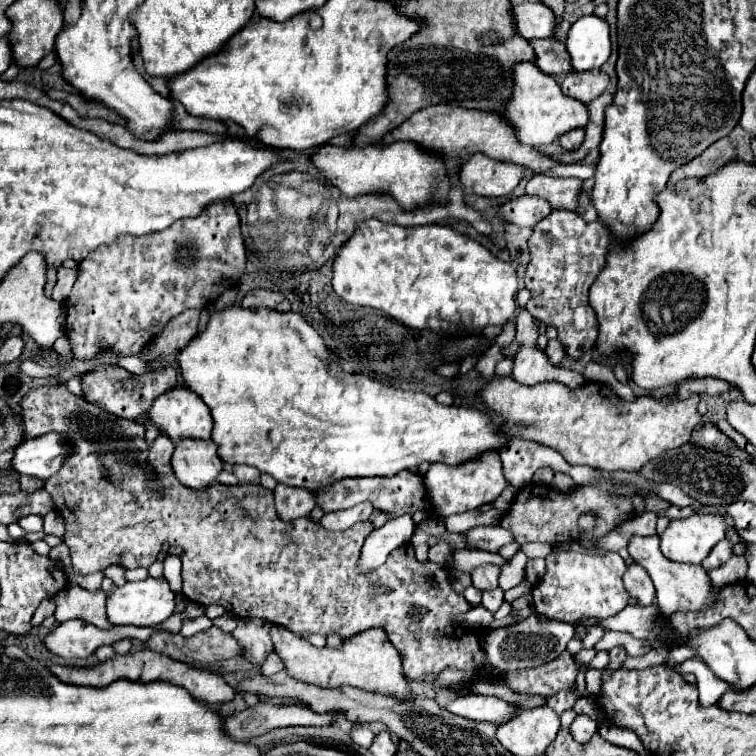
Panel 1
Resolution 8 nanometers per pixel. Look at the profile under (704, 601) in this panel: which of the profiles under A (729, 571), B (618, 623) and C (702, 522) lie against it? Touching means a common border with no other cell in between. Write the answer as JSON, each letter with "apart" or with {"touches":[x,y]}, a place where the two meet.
{"A":{"touches":[711,581]},"B":{"touches":[658,608]},"C":{"touches":[674,560]}}

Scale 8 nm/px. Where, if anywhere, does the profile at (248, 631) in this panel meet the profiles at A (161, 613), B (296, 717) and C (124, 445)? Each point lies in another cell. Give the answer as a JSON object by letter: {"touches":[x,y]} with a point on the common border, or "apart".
{"A":"apart","B":"apart","C":{"touches":[257,619]}}

